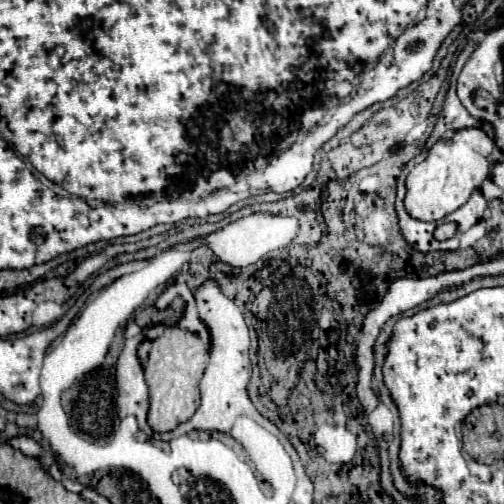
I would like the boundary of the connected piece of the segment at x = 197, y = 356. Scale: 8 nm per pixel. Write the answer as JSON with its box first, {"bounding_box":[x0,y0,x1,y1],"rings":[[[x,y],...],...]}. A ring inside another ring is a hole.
{"bounding_box":[144,327,208,433],"rings":[[[168,327],[162,337],[152,341],[150,359],[144,369],[146,385],[150,391],[148,425],[152,427],[152,431],[158,431],[158,433],[172,431],[194,415],[194,411],[200,405],[198,383],[204,373],[206,359],[208,359],[208,349],[200,341],[200,337],[180,327]]]}

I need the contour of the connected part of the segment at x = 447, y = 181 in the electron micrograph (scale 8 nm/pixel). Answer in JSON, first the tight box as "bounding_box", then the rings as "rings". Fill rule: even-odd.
{"bounding_box":[404,127,494,221],"rings":[[[478,127],[460,129],[448,141],[436,141],[428,151],[428,157],[418,163],[406,177],[406,199],[404,205],[414,219],[420,221],[440,221],[448,213],[456,211],[474,189],[482,185],[490,175],[494,141]]]}

